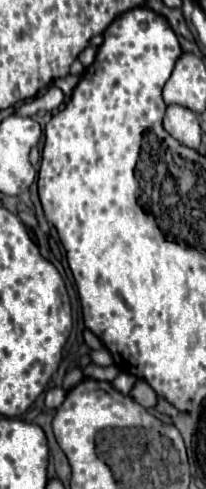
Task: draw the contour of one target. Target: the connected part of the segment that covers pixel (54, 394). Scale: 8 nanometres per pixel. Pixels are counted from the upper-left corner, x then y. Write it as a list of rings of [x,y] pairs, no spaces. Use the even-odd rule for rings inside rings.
[[[50,388],[45,393],[45,405],[50,409],[57,409],[66,398],[67,391],[62,388]]]

